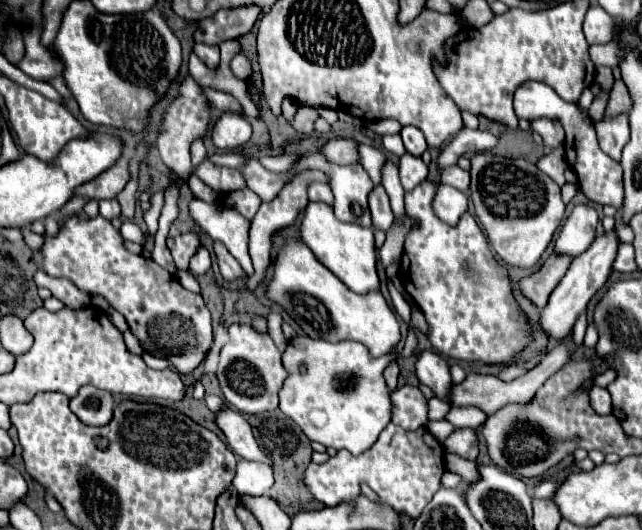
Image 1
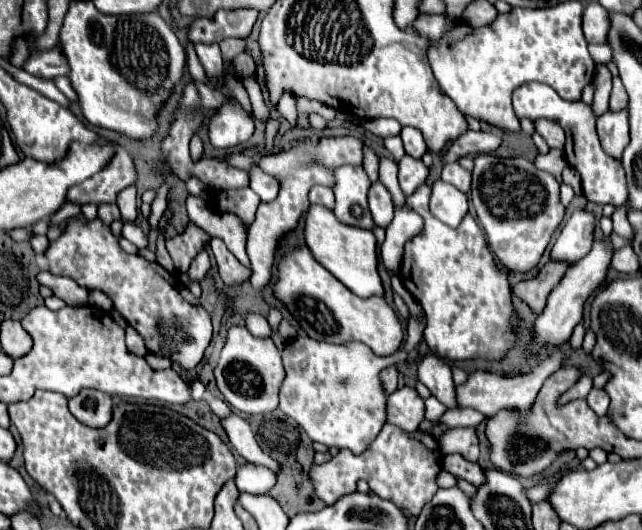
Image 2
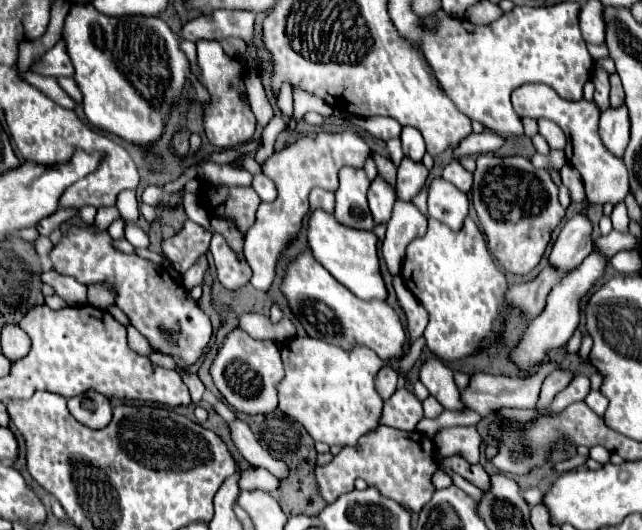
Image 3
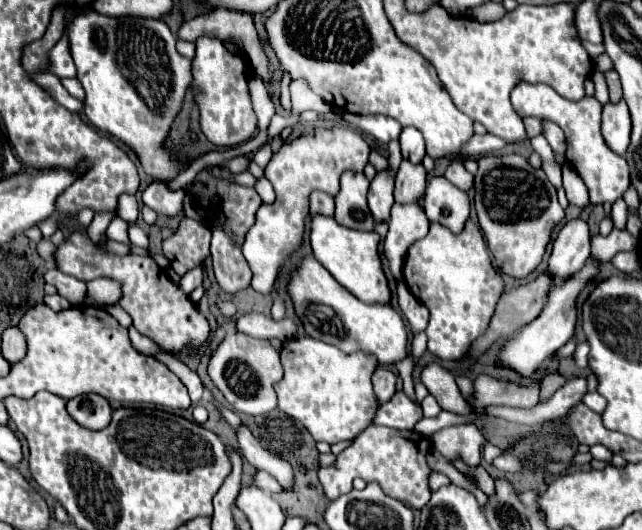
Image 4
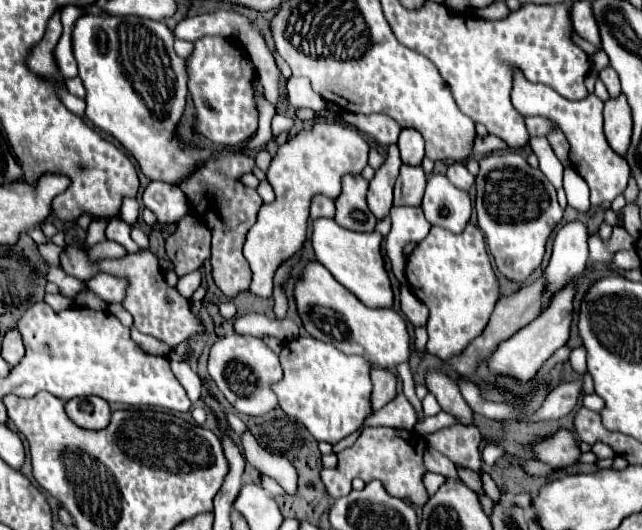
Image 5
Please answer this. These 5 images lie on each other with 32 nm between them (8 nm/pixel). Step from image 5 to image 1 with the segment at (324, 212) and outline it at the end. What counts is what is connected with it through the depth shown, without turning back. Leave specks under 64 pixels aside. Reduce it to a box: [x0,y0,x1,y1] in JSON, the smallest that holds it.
[308,184,334,206]

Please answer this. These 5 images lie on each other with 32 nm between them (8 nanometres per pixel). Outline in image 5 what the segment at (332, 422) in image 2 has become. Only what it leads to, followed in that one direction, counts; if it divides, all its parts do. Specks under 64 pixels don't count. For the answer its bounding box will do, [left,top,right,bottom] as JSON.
[272,336,370,444]

